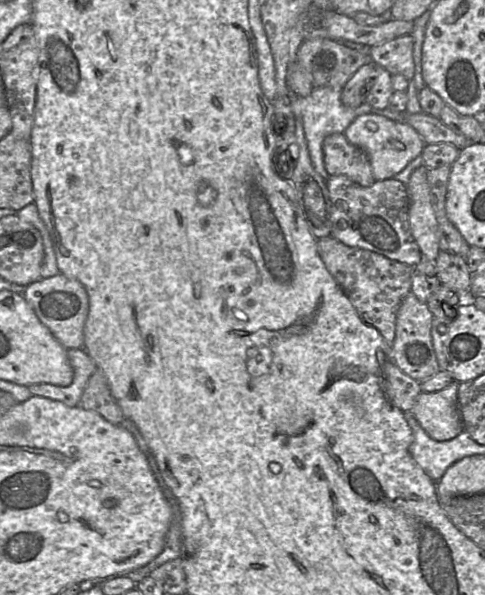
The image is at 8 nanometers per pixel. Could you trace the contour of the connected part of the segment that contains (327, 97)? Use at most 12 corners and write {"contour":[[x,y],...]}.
{"contour":[[314,87],[295,94],[313,166],[325,180],[323,141],[344,133],[355,118],[378,114],[403,122],[404,114],[341,102],[342,88]]}

